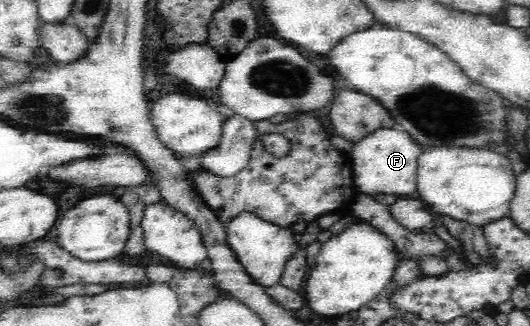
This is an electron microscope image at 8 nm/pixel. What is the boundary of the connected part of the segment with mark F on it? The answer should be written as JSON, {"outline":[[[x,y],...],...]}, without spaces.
{"outline":[[[399,128],[375,130],[373,134],[362,138],[349,152],[355,194],[372,198],[377,194],[409,196],[417,190],[418,154],[422,150],[423,146]]]}

